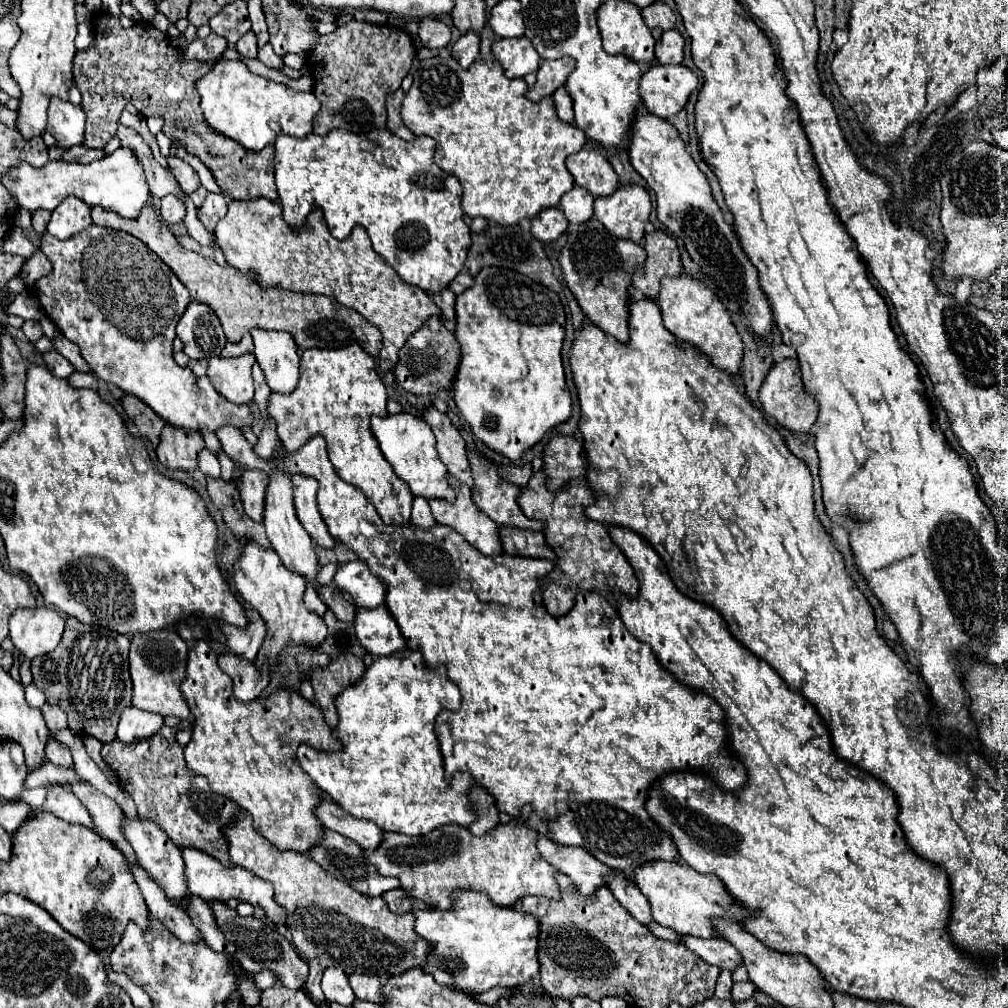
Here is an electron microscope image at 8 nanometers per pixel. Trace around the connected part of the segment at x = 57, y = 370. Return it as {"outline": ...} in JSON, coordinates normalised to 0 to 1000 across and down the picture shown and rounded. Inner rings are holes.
{"outline":[[[50,347],[50,349],[46,349],[42,355],[44,355],[48,367],[50,367],[56,375],[67,375],[67,373],[73,369],[71,361],[69,361],[58,347]]]}

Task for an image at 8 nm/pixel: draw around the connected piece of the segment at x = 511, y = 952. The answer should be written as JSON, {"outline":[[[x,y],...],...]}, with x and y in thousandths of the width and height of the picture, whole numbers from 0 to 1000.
{"outline":[[[450,883],[446,887],[446,893],[448,893],[446,903],[409,903],[409,907],[413,909],[411,925],[419,929],[429,940],[427,946],[423,948],[419,964],[429,966],[431,972],[438,978],[456,980],[458,984],[470,984],[470,986],[476,986],[490,978],[510,980],[518,976],[518,972],[534,968],[534,948],[532,948],[534,915],[528,909],[516,907],[508,901],[492,901],[490,897],[486,897],[484,889],[470,883]]]}

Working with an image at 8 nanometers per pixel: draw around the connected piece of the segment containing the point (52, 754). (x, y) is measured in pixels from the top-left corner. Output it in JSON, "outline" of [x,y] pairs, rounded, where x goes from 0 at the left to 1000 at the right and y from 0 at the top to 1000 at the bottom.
{"outline":[[[52,728],[48,730],[48,738],[46,738],[46,754],[56,760],[63,760],[63,762],[71,760],[69,744],[62,736],[58,736]]]}

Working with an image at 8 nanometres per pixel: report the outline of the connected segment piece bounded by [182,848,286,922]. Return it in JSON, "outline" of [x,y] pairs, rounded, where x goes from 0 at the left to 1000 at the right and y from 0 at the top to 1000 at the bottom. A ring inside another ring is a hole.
{"outline":[[[181,841],[181,849],[183,849],[183,857],[185,857],[185,877],[187,877],[187,885],[192,889],[198,889],[200,893],[228,893],[228,891],[238,891],[238,895],[248,895],[250,899],[258,897],[264,903],[264,909],[268,913],[274,915],[282,915],[282,903],[272,895],[272,883],[270,877],[266,877],[264,873],[252,869],[248,863],[232,859],[232,861],[224,861],[220,859],[216,853],[212,853],[210,849],[206,849],[204,845],[198,845],[194,841]]]}

